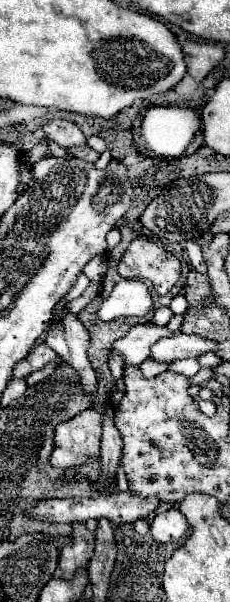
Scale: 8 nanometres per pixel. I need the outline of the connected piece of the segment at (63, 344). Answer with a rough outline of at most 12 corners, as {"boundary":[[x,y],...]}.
{"boundary":[[74,313],[52,323],[46,343],[80,371],[86,393],[96,391],[88,363],[88,329]]}

